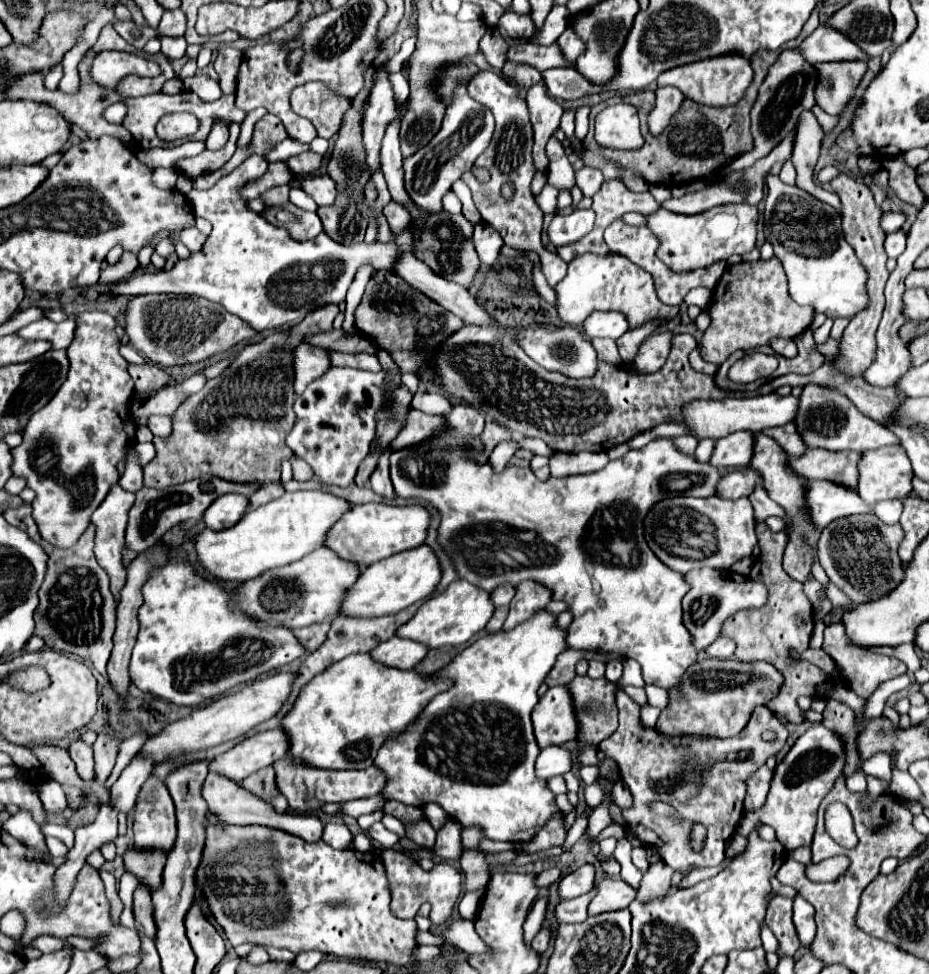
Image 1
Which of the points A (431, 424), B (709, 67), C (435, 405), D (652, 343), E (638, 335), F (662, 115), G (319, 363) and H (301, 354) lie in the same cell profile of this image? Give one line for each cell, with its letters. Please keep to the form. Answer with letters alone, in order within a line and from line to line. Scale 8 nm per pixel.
A
B
C
D
E
F
G H

